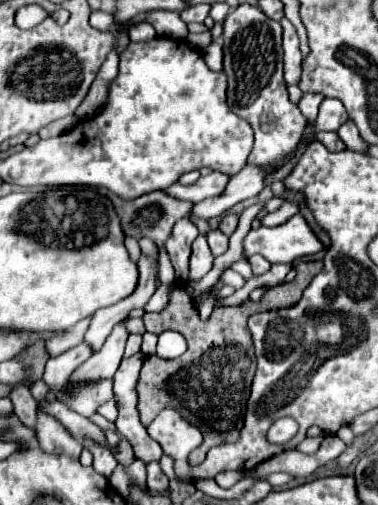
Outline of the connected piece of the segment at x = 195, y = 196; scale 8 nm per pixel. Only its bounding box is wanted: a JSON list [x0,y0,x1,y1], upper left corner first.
[164,171,228,203]

